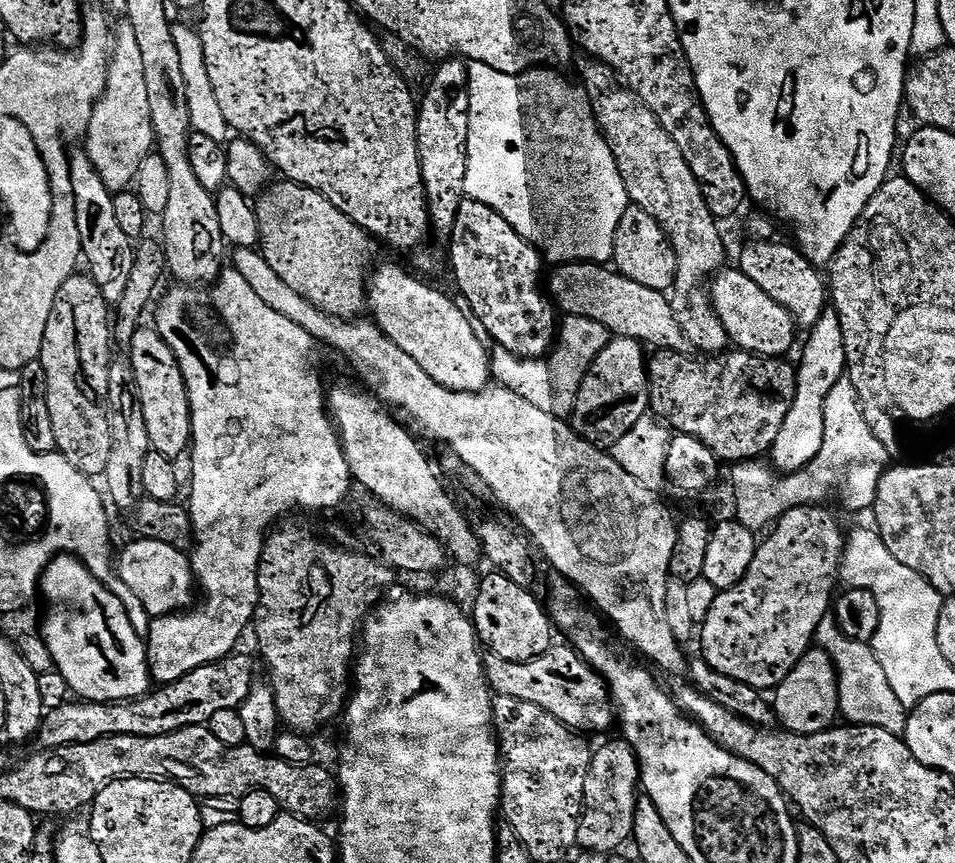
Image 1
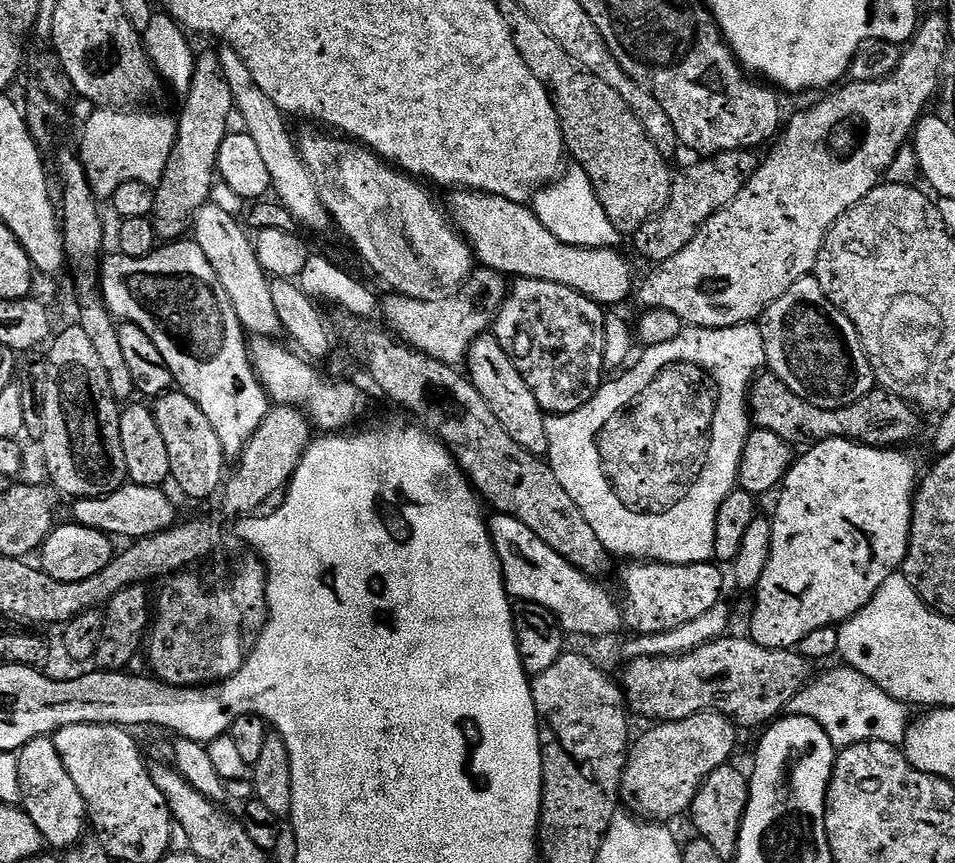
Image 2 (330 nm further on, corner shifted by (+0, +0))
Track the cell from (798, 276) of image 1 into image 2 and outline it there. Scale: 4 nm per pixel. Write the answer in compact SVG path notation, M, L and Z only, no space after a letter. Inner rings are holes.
M815 275L803 276L782 298L764 311L759 325L771 375L777 376L798 398L822 410L838 410L858 402L876 387L876 375L850 318L822 290Z

